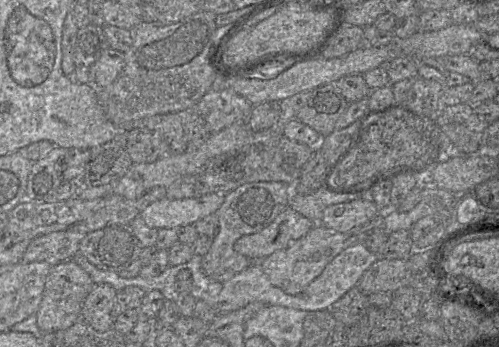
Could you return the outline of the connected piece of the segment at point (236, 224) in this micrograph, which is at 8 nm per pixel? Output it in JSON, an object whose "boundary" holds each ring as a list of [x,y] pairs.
{"boundary":[[[251,182],[225,194],[224,201],[216,212],[219,226],[208,252],[202,257],[204,274],[217,282],[224,283],[247,269],[253,262],[234,250],[235,242],[245,235],[263,230],[290,206],[292,186],[283,182]]]}

